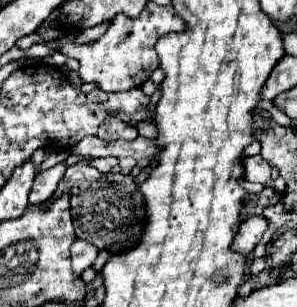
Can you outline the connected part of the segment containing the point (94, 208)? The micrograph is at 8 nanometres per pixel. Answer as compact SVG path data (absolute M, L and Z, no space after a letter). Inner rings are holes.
M82 160L74 166L68 166L62 184L48 200L48 204L60 198L60 194L70 194L70 212L76 238L94 244L98 250L108 250L110 254L122 254L140 242L146 226L146 204L138 184L134 182L134 176L120 172L102 174Z

